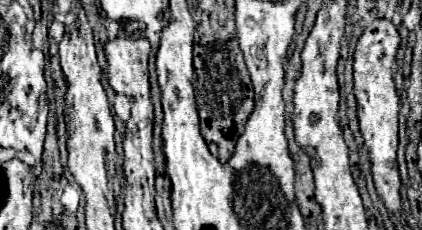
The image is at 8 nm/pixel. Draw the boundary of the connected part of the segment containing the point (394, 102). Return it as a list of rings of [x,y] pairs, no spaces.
[[[374,20],[364,34],[360,36],[354,52],[354,94],[358,100],[358,120],[364,144],[372,162],[372,178],[376,190],[386,204],[388,212],[394,214],[400,210],[400,174],[396,162],[398,148],[398,116],[400,98],[396,94],[396,86],[392,80],[392,62],[396,60],[396,52],[400,46],[400,36],[396,26],[390,20]]]

